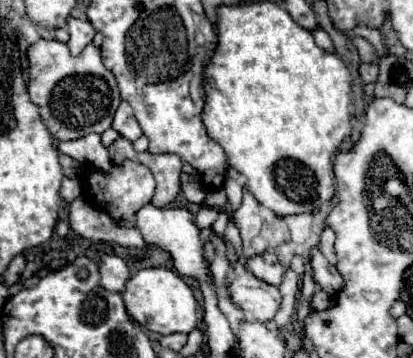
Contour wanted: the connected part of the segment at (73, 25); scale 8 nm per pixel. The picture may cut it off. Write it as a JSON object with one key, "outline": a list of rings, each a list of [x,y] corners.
{"outline":[[[70,17],[66,27],[68,27],[68,33],[70,33],[70,41],[66,45],[72,51],[72,55],[78,55],[94,39],[94,33],[96,33],[94,27],[84,19]]]}

